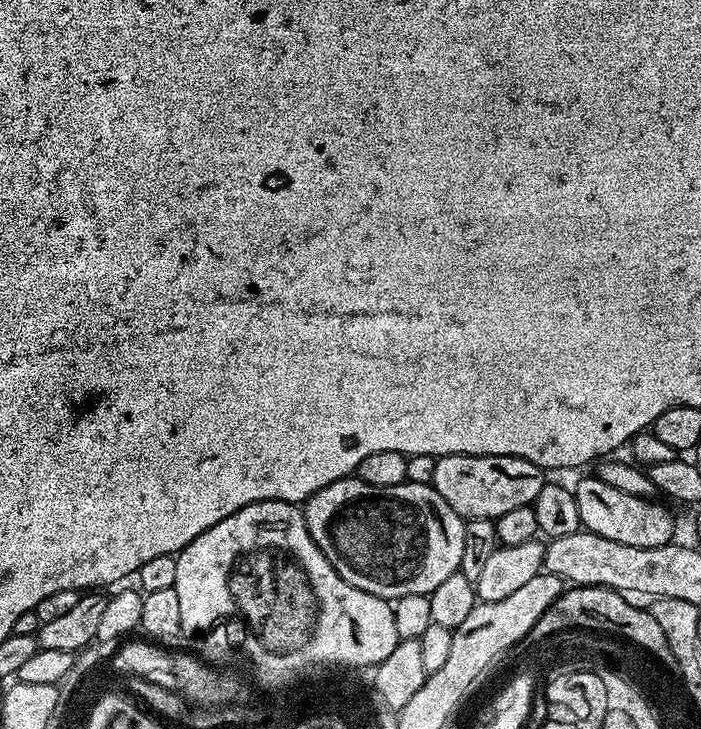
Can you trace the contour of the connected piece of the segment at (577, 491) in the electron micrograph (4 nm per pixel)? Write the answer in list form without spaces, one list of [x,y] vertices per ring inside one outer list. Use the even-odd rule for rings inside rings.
[[[588,474],[585,480],[578,481],[576,488],[574,487],[574,495],[581,525],[589,532],[598,534],[602,538],[610,538],[614,542],[622,542],[626,546],[638,546],[639,548],[653,548],[673,543],[672,531],[675,530],[676,524],[672,521],[671,510],[667,508],[669,505],[659,499],[622,494],[622,490],[614,490],[614,486],[606,486],[606,482],[602,482],[595,474]]]

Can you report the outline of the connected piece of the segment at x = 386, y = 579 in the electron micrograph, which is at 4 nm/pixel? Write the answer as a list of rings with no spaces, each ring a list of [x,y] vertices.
[[[355,474],[343,476],[338,482],[330,482],[330,486],[322,486],[322,490],[318,490],[311,498],[303,501],[302,511],[306,530],[310,530],[310,538],[314,538],[318,550],[322,550],[322,554],[326,554],[330,566],[334,566],[334,570],[347,584],[358,590],[366,590],[366,594],[380,596],[389,602],[394,602],[406,594],[431,596],[434,590],[438,590],[438,586],[442,586],[442,582],[446,582],[446,578],[450,578],[455,572],[460,571],[465,517],[459,516],[446,502],[446,498],[442,498],[442,494],[438,494],[438,490],[433,488],[431,484],[405,482],[398,486],[370,486],[367,482],[359,480]]]

